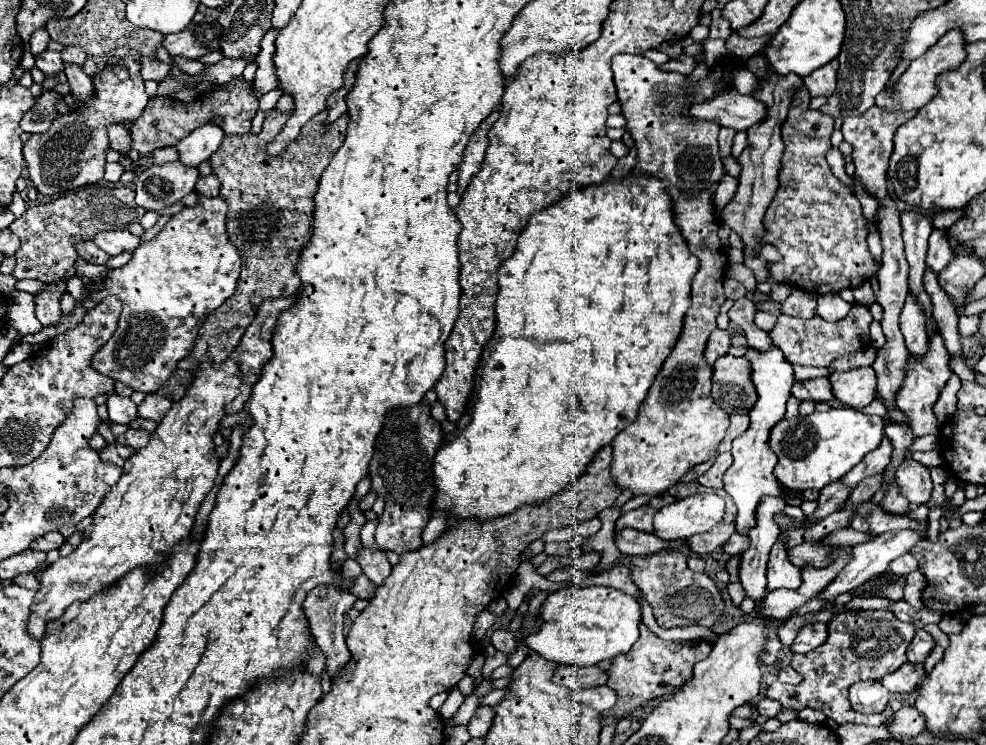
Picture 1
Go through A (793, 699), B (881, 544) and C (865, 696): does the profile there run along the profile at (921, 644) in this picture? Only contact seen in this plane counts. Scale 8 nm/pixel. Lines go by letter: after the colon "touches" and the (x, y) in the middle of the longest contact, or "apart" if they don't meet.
A: touches (909, 644)
B: apart
C: apart

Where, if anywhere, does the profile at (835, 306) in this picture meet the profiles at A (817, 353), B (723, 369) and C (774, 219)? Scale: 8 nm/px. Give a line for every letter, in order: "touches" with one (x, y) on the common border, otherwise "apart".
A: touches (838, 319)
B: apart
C: touches (826, 293)

